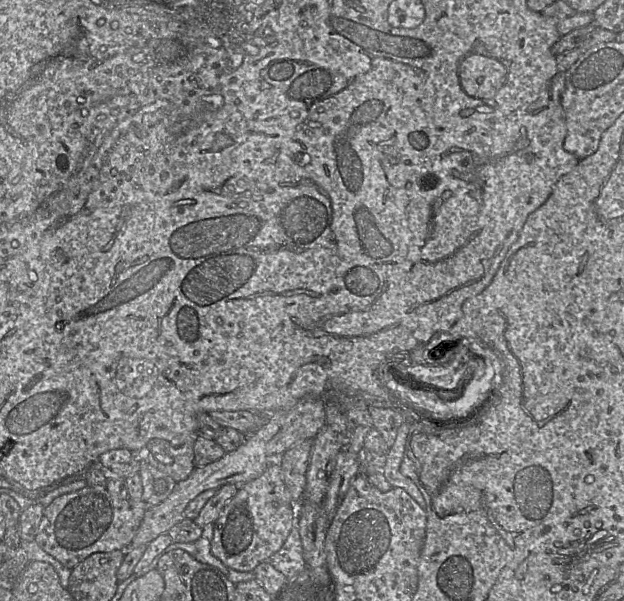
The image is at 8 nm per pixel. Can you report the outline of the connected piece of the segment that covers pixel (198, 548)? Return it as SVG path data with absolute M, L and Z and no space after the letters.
M209 523L202 528L202 534L200 538L192 543L171 543L160 555L156 558L161 558L162 555L181 549L186 551L197 561L211 565L217 568L221 573L228 573L225 565L216 558L211 552L211 541L214 534L214 523Z

